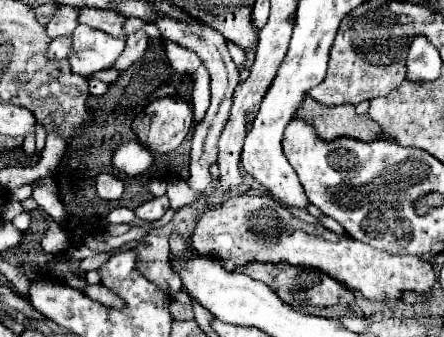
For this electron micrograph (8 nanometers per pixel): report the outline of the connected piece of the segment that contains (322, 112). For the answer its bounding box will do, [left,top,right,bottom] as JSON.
[296,97,382,141]

